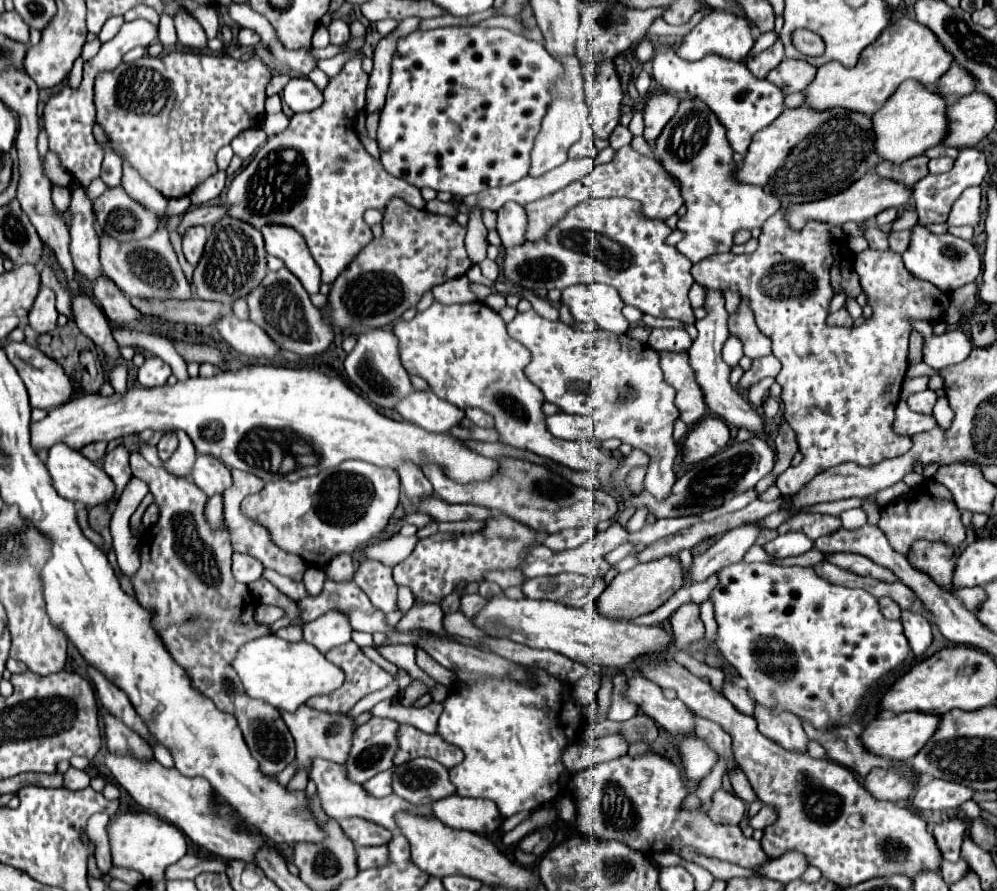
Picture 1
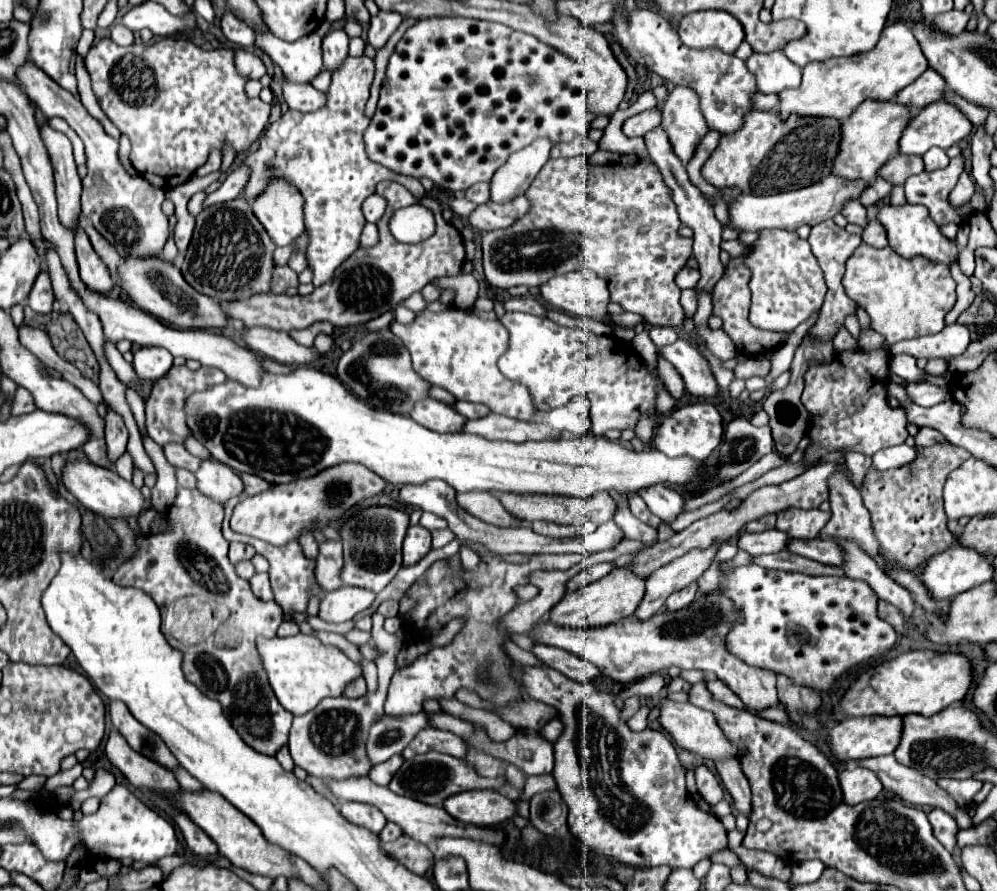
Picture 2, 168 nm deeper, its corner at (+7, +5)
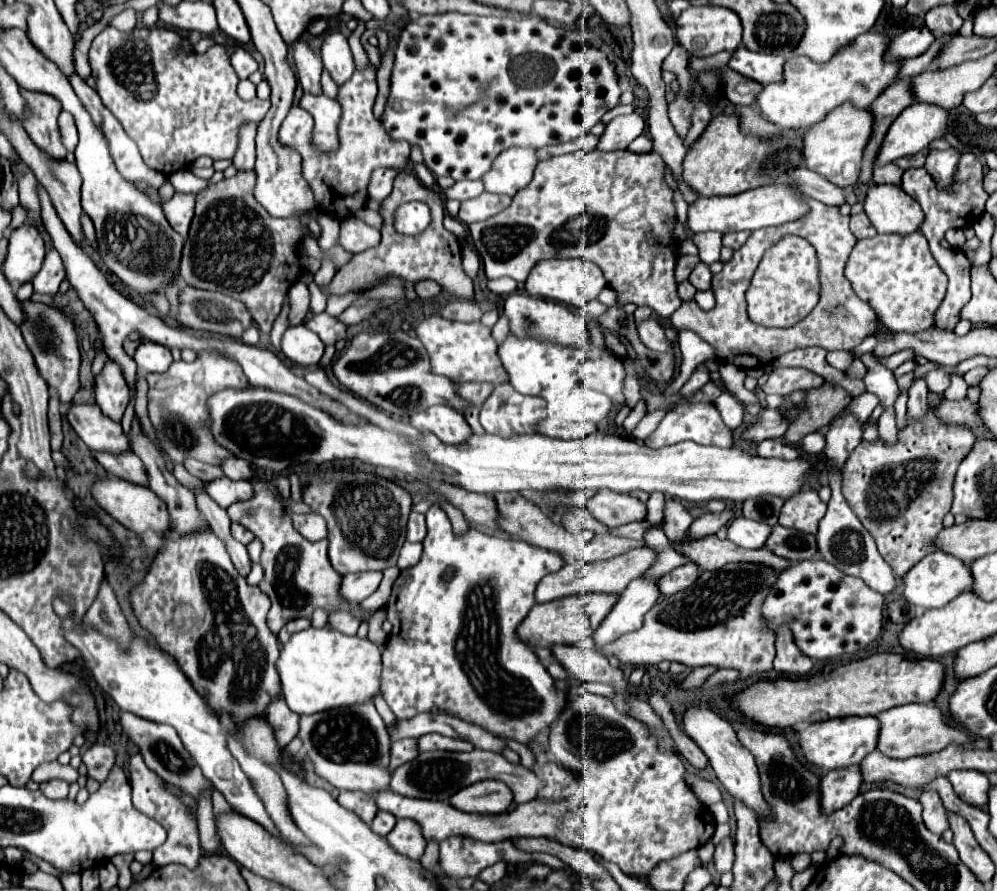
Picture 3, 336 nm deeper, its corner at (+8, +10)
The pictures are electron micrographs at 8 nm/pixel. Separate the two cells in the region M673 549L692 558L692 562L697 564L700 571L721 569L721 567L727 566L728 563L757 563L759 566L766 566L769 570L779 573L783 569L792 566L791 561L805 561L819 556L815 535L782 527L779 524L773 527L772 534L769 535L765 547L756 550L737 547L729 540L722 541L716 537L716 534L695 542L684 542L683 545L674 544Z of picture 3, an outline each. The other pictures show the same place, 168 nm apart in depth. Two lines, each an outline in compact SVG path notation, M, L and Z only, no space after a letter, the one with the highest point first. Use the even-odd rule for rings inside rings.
M777 524L765 545L773 554L791 561L805 561L819 556L816 536Z
M716 534L695 542L684 542L683 545L674 544L673 549L692 558L700 571L721 569L728 563L757 563L777 573L792 566L791 560L773 554L768 547L744 549L737 547L732 541L718 539Z

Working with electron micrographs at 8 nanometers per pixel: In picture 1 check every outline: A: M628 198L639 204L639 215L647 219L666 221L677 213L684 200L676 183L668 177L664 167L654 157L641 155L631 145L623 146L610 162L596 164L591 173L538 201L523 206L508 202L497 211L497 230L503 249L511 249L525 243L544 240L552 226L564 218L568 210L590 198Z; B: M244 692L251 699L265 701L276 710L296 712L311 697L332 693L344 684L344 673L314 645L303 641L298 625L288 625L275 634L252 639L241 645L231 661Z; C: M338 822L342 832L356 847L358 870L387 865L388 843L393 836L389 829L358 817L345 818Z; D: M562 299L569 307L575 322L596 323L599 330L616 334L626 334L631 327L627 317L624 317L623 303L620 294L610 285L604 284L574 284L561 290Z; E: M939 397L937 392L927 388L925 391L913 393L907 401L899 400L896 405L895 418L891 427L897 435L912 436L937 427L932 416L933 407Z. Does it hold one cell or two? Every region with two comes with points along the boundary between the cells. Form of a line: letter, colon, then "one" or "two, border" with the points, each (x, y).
A: two, border (525, 206), (527, 227), (524, 236), (527, 240)
B: two, border (274, 634), (290, 641), (302, 640)
C: two, border (387, 846), (358, 845), (356, 847)
D: one
E: two, border (907, 401), (906, 404), (912, 410), (931, 415)

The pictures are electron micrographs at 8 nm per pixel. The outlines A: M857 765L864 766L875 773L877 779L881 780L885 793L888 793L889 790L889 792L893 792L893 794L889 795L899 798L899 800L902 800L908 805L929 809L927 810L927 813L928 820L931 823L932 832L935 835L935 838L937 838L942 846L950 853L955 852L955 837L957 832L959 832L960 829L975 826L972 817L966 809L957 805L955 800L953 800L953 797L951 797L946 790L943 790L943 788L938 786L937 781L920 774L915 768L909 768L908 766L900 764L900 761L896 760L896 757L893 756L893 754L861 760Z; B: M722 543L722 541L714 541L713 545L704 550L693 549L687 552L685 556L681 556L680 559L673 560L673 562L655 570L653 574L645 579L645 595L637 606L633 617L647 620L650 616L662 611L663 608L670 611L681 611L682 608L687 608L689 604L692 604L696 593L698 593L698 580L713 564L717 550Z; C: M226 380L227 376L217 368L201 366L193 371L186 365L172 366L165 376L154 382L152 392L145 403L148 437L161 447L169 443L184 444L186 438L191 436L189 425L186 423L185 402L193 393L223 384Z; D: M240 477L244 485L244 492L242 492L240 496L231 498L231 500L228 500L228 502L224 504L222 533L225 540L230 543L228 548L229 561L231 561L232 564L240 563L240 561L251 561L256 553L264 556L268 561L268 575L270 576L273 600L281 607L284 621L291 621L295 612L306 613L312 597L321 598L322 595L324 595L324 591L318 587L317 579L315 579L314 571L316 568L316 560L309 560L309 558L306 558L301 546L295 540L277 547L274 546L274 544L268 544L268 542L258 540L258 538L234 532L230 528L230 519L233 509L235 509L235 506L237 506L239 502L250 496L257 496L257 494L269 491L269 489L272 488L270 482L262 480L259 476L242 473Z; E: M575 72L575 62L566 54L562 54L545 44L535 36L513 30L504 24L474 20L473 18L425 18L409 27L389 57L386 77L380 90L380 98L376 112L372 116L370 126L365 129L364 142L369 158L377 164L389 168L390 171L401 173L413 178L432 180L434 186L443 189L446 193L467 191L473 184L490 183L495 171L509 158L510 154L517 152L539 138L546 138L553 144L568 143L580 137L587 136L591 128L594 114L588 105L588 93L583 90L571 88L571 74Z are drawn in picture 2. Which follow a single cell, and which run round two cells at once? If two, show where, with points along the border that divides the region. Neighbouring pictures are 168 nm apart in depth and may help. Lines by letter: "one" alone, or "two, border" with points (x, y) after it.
A: two, border (928, 808), (940, 807), (946, 811), (953, 817), (959, 829)
B: two, border (697, 581), (693, 581), (687, 586), (673, 591), (666, 598), (665, 607)
C: one
D: two, border (230, 543), (233, 541), (249, 543), (256, 552)
E: one

